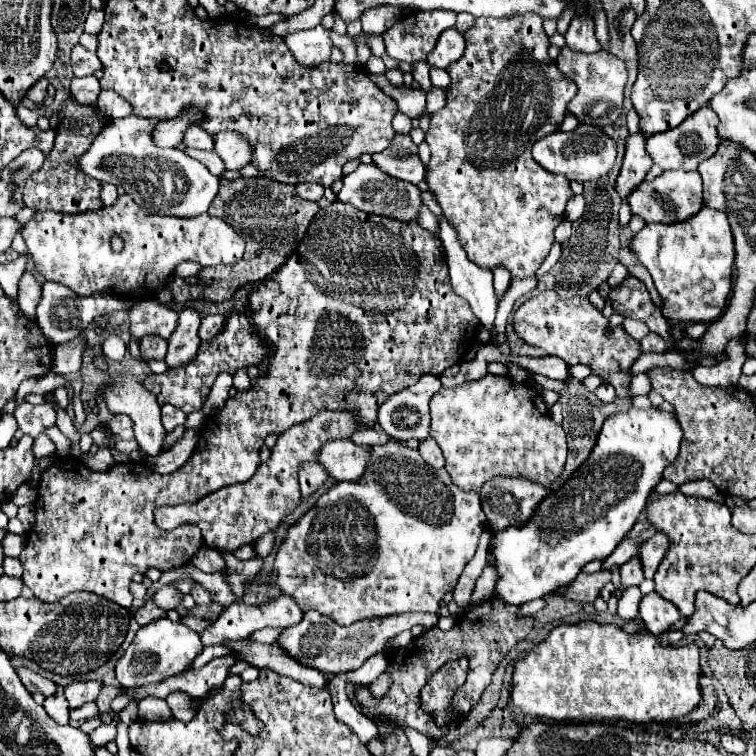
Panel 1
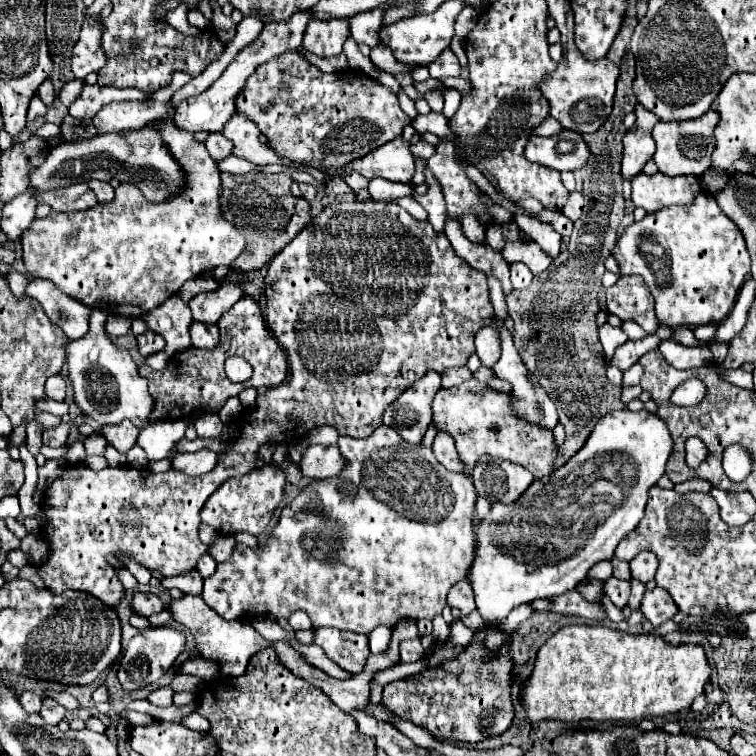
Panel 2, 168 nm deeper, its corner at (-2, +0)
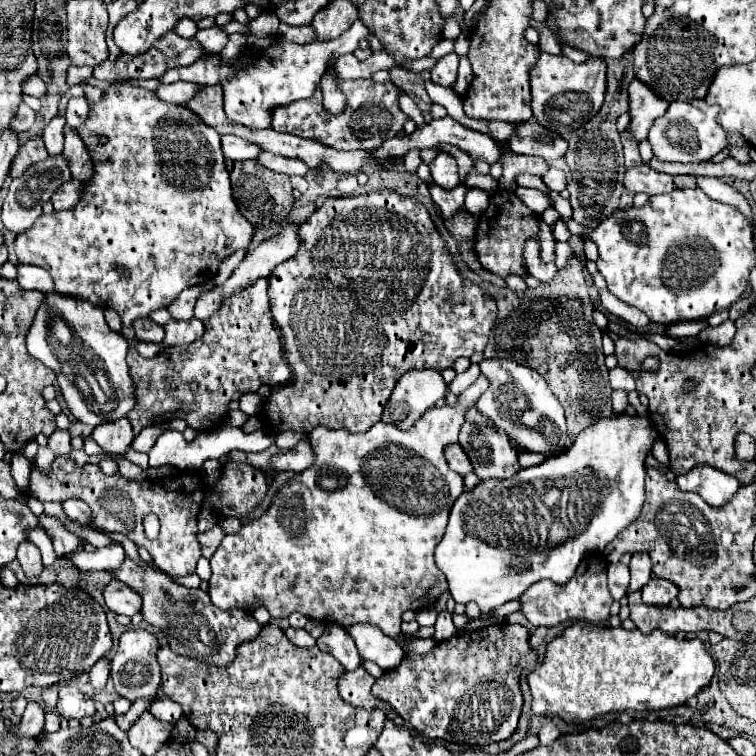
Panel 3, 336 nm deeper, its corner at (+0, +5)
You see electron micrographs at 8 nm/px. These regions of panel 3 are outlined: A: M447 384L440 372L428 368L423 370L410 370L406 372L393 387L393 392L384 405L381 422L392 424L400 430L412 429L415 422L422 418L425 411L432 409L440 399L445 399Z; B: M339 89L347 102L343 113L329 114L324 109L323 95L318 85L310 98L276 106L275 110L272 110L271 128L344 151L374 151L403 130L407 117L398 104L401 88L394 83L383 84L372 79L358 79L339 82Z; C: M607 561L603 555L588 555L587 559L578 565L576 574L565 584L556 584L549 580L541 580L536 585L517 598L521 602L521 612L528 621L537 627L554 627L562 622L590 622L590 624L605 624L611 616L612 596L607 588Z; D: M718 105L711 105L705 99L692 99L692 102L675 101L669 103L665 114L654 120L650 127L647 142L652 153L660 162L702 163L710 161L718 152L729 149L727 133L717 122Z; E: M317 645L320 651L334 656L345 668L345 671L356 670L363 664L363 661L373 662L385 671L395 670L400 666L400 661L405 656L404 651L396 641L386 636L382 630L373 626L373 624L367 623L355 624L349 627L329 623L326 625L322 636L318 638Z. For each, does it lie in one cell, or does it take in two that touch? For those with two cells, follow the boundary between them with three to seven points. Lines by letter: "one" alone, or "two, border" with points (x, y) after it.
A: one
B: one
C: one
D: one
E: two, border (345, 627), (355, 644), (363, 660)

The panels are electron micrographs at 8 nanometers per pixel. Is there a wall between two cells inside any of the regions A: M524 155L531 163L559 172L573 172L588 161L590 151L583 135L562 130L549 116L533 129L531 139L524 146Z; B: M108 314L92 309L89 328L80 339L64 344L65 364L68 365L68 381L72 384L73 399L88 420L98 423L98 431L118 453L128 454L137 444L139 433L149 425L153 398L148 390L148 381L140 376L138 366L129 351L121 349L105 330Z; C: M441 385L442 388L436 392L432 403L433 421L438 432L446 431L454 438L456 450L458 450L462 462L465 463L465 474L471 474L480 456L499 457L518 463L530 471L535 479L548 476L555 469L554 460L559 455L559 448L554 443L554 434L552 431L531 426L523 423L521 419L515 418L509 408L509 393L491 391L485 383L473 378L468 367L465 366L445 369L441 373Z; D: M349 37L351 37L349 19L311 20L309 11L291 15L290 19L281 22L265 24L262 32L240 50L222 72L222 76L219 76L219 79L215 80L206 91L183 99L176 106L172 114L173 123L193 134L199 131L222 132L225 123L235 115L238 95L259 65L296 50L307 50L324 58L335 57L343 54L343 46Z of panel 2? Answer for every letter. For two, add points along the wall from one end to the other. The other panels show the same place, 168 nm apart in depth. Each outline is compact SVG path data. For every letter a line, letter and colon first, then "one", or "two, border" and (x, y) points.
A: two, border (561, 130), (551, 135), (531, 136)
B: two, border (98, 427), (104, 424), (117, 424), (128, 420), (141, 430)
C: two, border (472, 377), (455, 385), (442, 388)
D: two, border (311, 21), (305, 25), (303, 31), (302, 49)

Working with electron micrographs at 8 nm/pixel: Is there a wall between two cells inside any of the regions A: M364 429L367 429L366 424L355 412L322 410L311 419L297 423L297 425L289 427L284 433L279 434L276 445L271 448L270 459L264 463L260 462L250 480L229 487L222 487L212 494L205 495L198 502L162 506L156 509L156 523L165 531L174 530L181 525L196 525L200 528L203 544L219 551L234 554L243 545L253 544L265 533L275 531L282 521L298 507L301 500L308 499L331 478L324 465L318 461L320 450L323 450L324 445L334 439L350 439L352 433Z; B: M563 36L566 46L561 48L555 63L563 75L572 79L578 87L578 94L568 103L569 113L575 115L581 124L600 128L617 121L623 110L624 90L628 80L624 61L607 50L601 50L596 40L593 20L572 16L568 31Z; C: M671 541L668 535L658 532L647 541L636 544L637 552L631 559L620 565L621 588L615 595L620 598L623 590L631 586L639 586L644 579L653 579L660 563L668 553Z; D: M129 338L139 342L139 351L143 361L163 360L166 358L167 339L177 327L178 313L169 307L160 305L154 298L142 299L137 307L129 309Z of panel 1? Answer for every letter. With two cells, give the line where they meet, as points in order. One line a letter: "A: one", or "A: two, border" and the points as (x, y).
A: two, border (317, 461), (306, 461), (299, 467), (297, 479), (301, 499)
B: two, border (566, 46), (577, 52), (589, 53), (600, 50)
C: two, border (645, 541), (638, 553), (645, 578)
D: two, border (166, 340), (160, 336), (148, 334), (139, 342)

